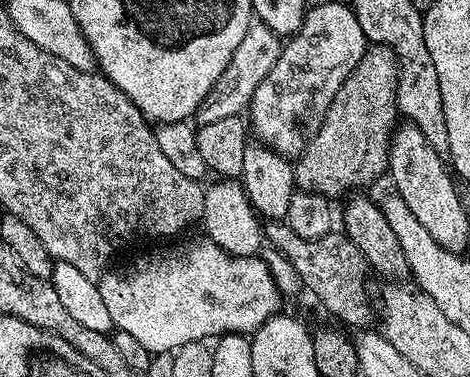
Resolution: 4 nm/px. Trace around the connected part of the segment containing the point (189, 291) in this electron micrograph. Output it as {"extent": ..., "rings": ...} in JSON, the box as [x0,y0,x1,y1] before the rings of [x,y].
{"extent":[97,238,284,354],"rings":[[[202,238],[202,240],[186,240],[183,239],[181,242],[183,244],[178,244],[175,246],[175,248],[170,248],[167,250],[167,252],[162,252],[159,254],[159,256],[154,256],[151,258],[151,260],[138,260],[135,262],[134,265],[131,266],[131,268],[126,268],[123,270],[123,272],[114,272],[115,270],[110,270],[105,273],[97,281],[98,289],[100,290],[100,298],[104,298],[104,306],[108,306],[108,314],[112,314],[112,322],[114,323],[115,329],[119,332],[127,332],[128,334],[133,334],[137,340],[140,342],[140,346],[145,350],[147,353],[150,354],[157,354],[160,352],[173,352],[174,349],[179,348],[182,344],[187,344],[188,342],[192,342],[193,340],[200,340],[203,342],[209,341],[209,336],[214,336],[213,338],[221,338],[227,334],[253,334],[258,331],[259,328],[262,327],[262,324],[264,322],[268,322],[269,320],[275,319],[279,315],[278,307],[281,306],[282,300],[284,300],[283,293],[278,291],[278,287],[276,286],[276,282],[272,278],[272,274],[268,270],[268,266],[266,265],[265,259],[259,258],[257,255],[255,256],[233,256],[231,253],[225,252],[220,245],[217,245],[216,242],[214,242],[212,239],[209,238]]]}

